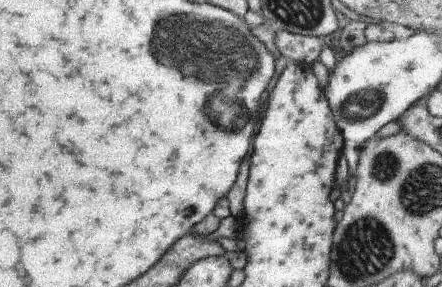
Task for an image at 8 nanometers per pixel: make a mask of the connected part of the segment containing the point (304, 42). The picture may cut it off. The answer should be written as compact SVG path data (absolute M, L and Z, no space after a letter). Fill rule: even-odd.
M275 31L274 45L285 60L295 60L311 66L318 59L323 41L318 37Z

